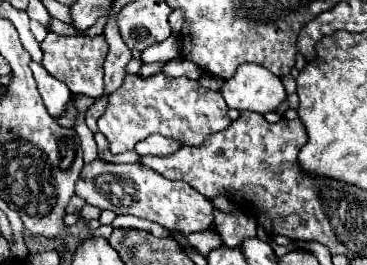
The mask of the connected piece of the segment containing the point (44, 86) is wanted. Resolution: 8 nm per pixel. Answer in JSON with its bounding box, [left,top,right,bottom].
[30,64,72,120]

